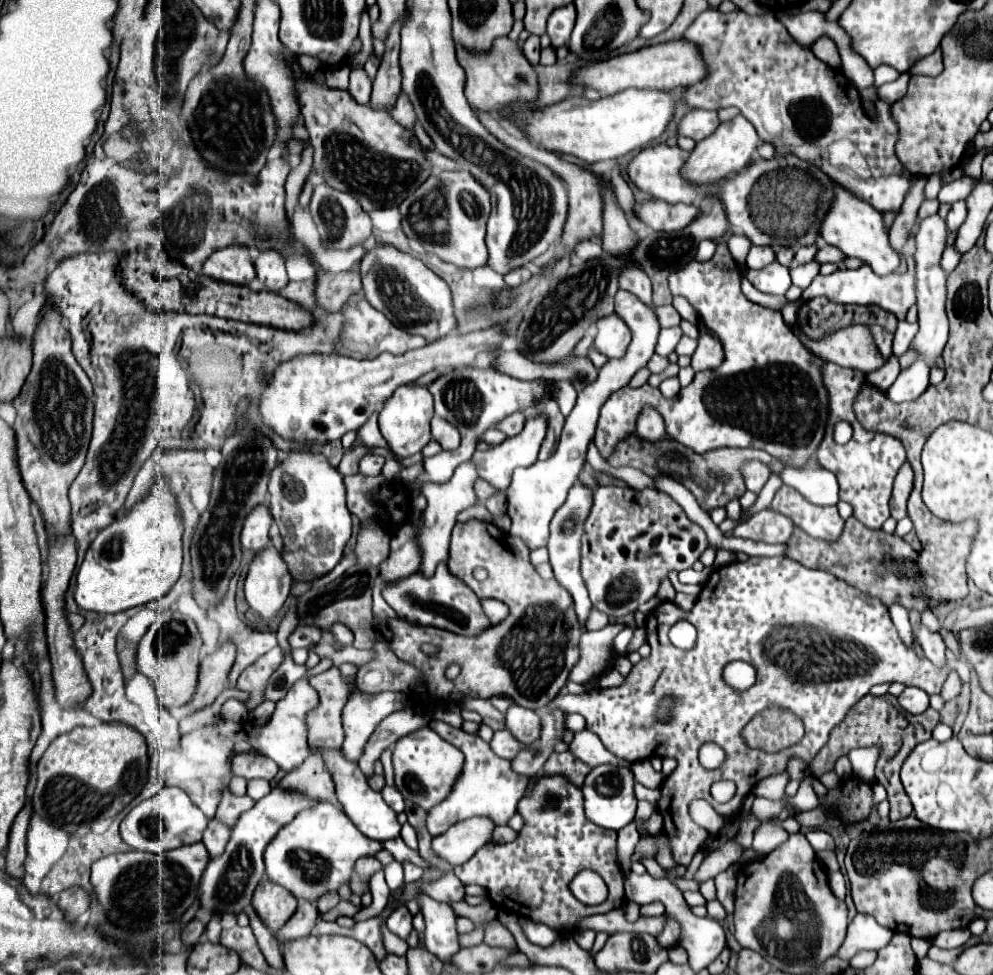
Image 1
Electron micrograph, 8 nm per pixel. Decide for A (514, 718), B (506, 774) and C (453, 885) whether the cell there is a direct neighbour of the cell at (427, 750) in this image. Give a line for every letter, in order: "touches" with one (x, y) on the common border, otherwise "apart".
A: apart
B: touches (461, 769)
C: apart

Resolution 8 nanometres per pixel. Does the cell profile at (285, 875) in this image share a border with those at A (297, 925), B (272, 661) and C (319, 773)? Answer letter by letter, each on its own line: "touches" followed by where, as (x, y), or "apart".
A: touches (307, 900)
B: apart
C: touches (329, 802)

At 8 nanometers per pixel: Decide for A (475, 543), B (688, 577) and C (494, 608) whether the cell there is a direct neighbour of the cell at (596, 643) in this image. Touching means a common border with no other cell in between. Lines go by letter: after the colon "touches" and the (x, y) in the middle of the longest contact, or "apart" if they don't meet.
A: touches (579, 654)
B: apart
C: apart

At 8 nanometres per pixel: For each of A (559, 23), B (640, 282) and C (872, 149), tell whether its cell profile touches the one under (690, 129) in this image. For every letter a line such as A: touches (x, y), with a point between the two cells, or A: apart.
A: apart
B: apart
C: touches (704, 108)

